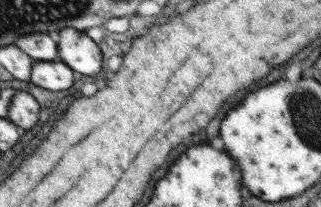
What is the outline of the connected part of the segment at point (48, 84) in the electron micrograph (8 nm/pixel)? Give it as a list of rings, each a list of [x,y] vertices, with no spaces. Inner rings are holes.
[[[53,60],[51,62],[37,61],[33,63],[33,72],[31,72],[31,82],[35,86],[41,86],[51,92],[67,90],[73,86],[75,72],[69,70],[63,62]]]

